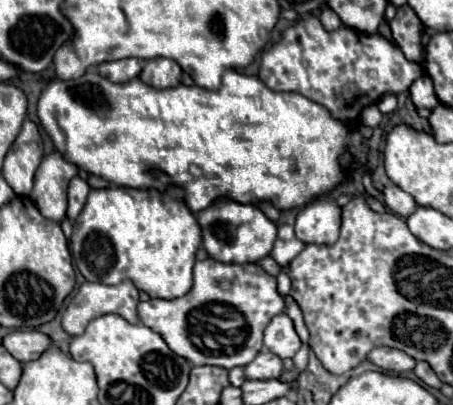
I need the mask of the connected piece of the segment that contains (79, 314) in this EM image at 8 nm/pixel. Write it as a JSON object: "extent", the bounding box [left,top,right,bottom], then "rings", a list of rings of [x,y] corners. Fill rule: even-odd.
{"extent":[63,280,139,336],"rings":[[[125,280],[119,286],[107,286],[107,284],[93,284],[93,282],[85,282],[81,284],[77,296],[69,302],[65,314],[63,314],[63,328],[65,332],[69,332],[71,336],[79,336],[85,332],[85,326],[103,314],[119,314],[123,316],[129,324],[137,324],[137,302],[139,302],[139,290],[133,286],[133,282]]]}

